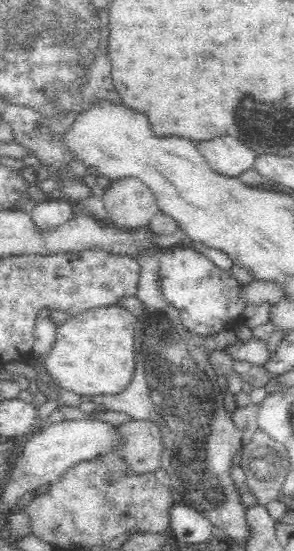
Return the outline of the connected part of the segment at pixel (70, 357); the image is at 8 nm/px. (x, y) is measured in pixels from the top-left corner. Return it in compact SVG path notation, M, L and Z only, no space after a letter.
M112 305L103 306L66 320L66 324L58 327L55 345L47 360L41 360L36 354L28 356L25 361L30 364L42 363L49 376L64 390L70 390L83 397L90 398L93 395L115 395L127 388L135 373L135 334L137 326L136 316L127 308Z

